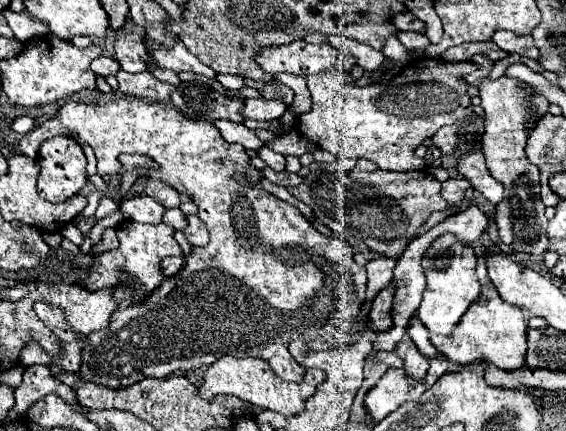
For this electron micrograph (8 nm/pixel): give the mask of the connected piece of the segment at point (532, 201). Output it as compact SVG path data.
M483 55L473 57L475 63L481 65L479 71L465 77L469 85L479 87L481 107L485 109L485 133L483 133L483 153L491 175L505 185L505 197L497 205L497 225L499 237L505 245L513 247L515 251L529 251L529 253L545 253L547 249L547 219L545 219L545 205L539 199L539 169L527 161L525 157L525 117L531 111L531 101L527 101L527 93L523 93L517 85L517 79L501 77L497 81L487 79L491 71L491 61Z

